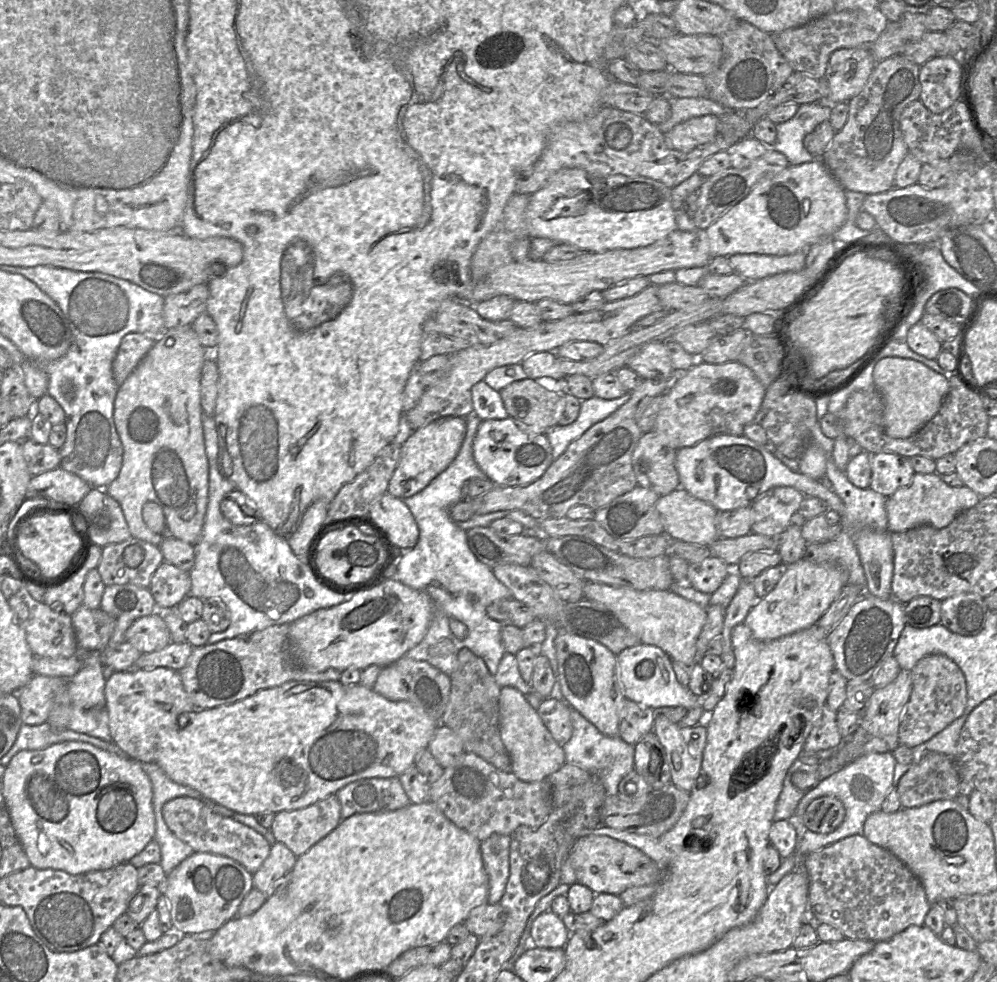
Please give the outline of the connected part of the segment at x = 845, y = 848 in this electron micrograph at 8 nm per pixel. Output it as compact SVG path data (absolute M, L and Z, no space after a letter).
M862 834L843 838L809 853L803 860L809 878L808 918L815 923L830 924L851 940L888 941L910 926L924 926L932 905L921 881L890 851L871 843Z

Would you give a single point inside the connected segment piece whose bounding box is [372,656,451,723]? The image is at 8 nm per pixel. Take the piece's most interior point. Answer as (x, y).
(418, 682)

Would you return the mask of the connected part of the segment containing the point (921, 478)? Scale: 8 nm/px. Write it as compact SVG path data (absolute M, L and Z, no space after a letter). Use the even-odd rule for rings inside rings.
M936 472L932 474L915 473L911 482L887 497L888 532L903 532L918 526L932 526L937 529L948 526L957 515L975 506L980 496L962 485L952 487L946 484Z

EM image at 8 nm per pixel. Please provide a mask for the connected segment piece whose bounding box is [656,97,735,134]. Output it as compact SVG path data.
M670 97L670 106L672 111L670 118L665 122L656 125L662 134L667 133L677 124L693 117L703 115L715 115L719 117L730 111L735 111L728 109L707 97Z

